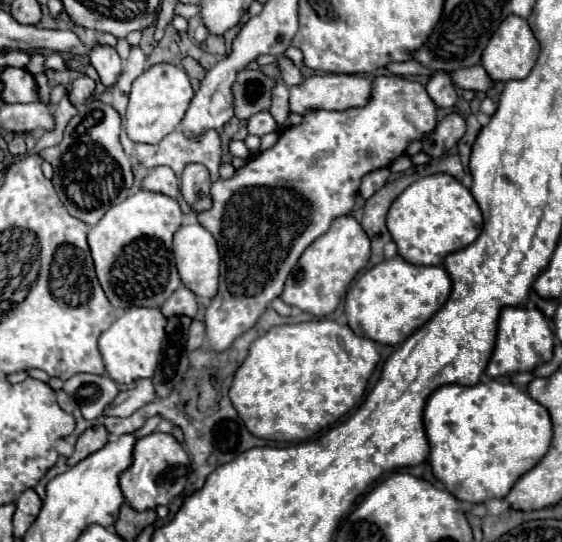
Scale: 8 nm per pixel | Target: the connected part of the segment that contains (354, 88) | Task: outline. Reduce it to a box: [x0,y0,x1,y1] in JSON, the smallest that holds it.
[289,75,373,115]

